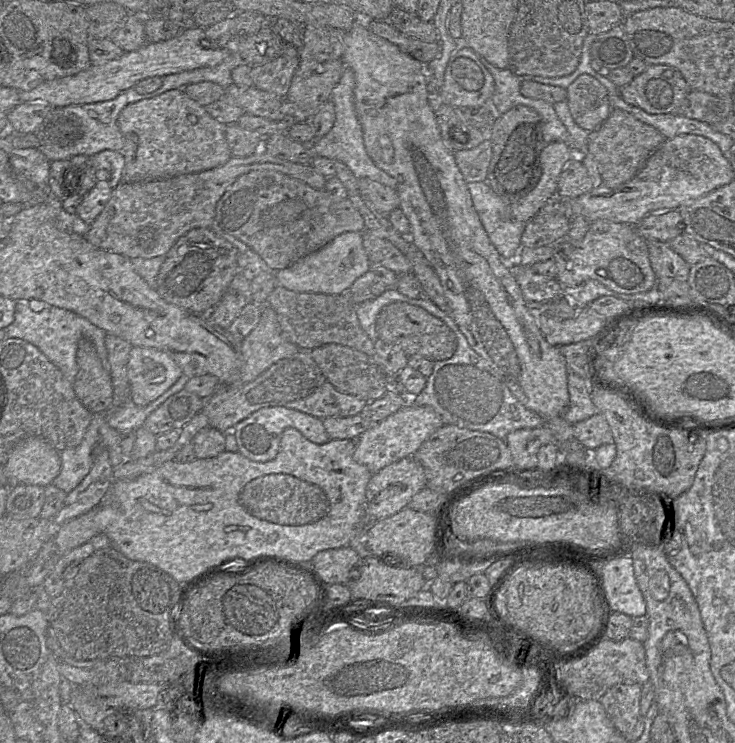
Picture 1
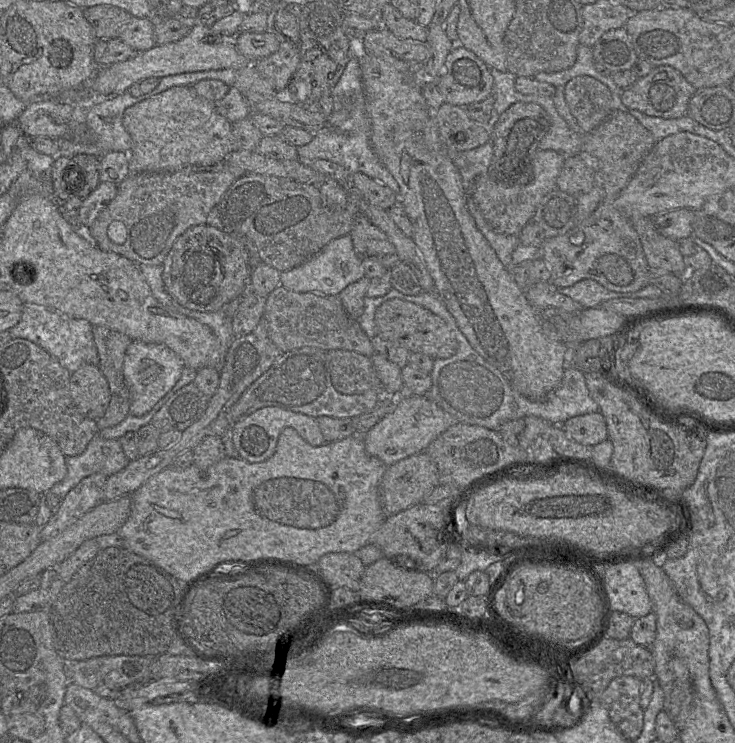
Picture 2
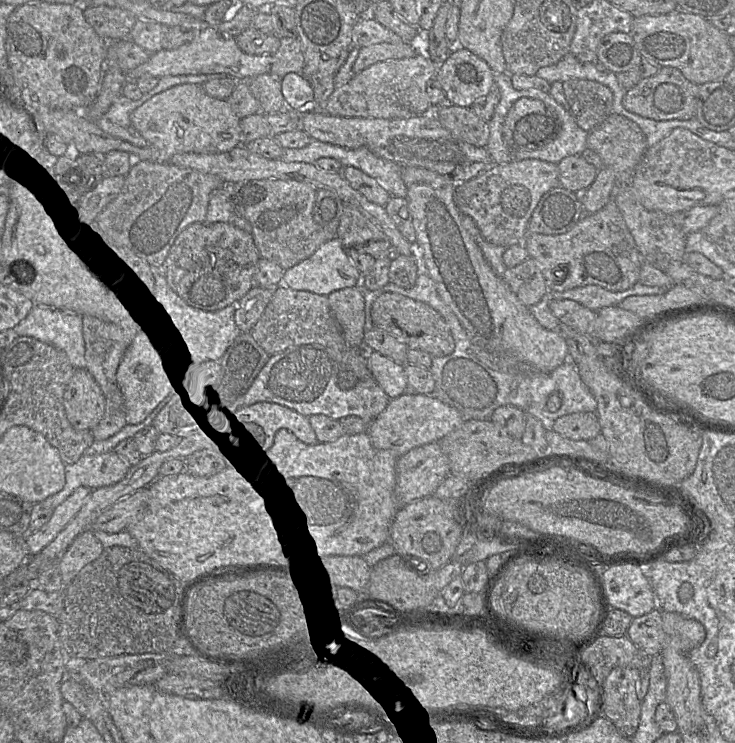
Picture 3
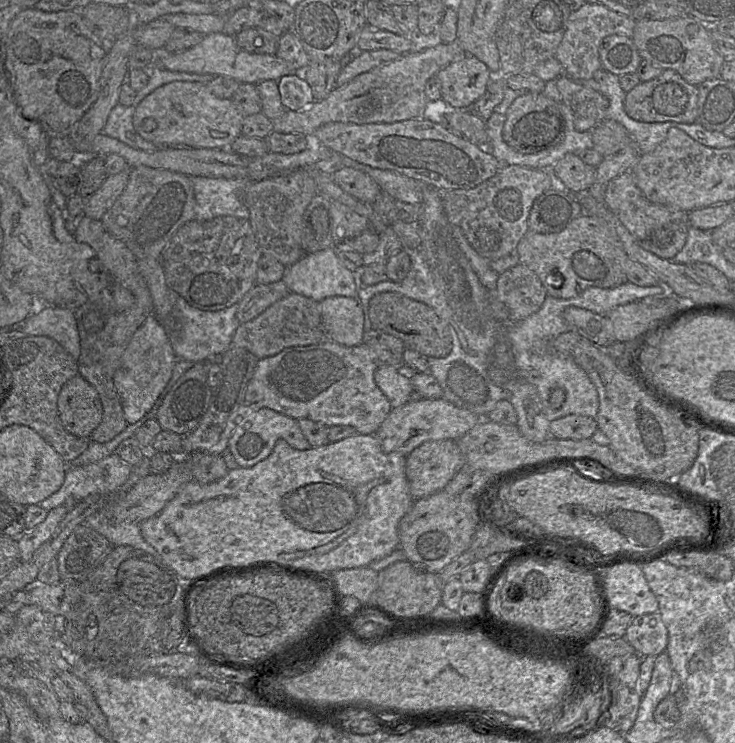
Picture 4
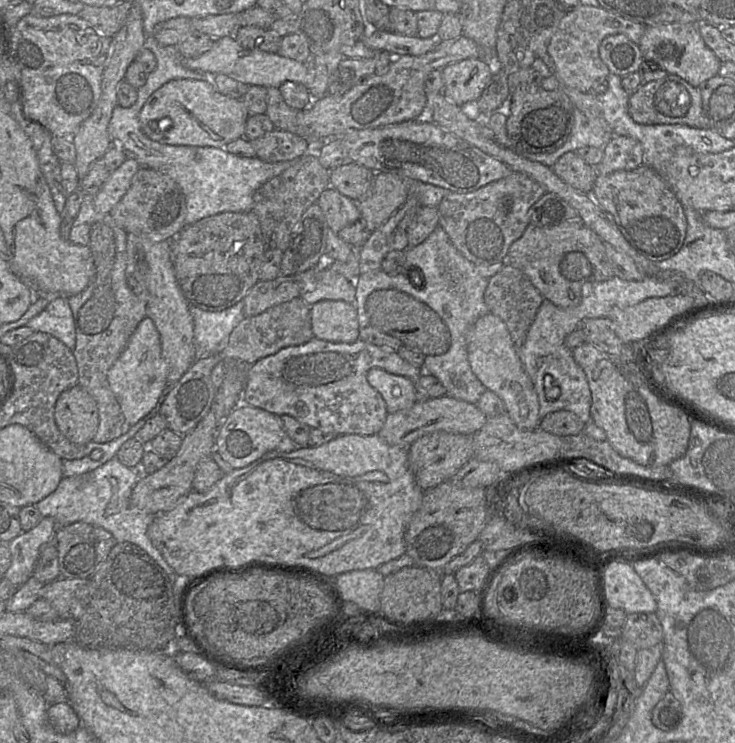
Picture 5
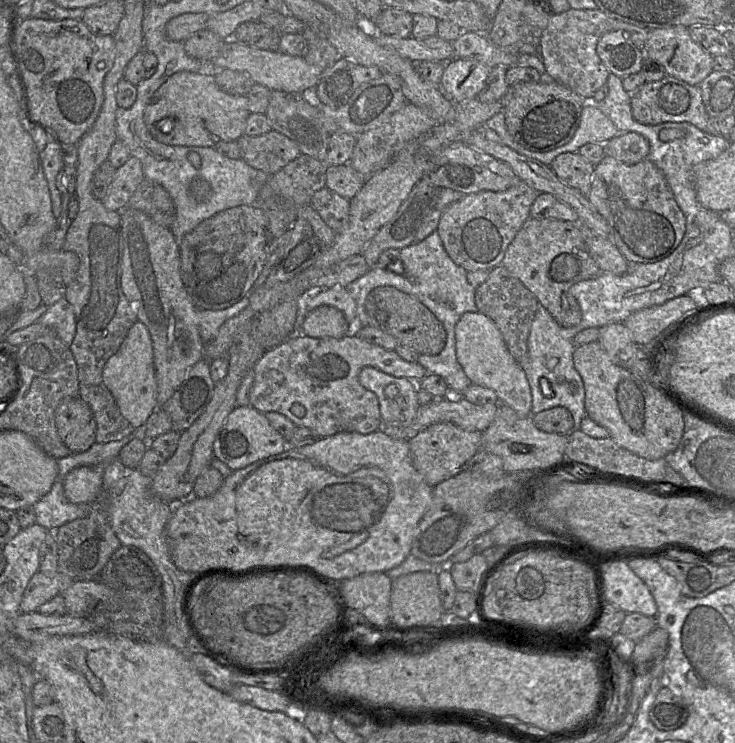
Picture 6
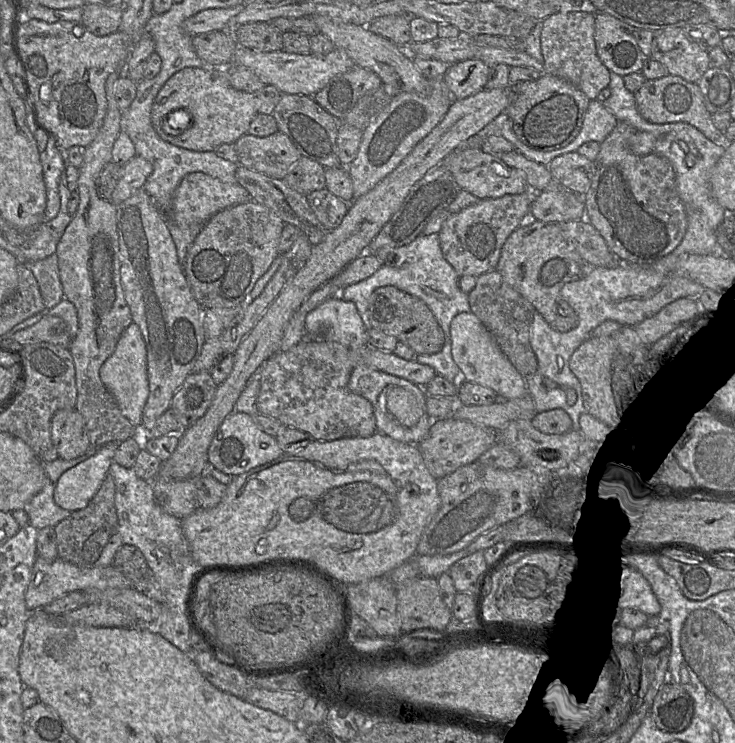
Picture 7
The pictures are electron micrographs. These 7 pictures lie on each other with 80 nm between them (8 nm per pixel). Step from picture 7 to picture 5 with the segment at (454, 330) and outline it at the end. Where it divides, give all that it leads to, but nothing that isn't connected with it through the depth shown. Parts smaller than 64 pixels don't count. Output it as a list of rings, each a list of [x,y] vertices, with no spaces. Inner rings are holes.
[[[491,313],[479,317],[468,332],[467,352],[472,372],[487,390],[501,398],[513,423],[524,431],[538,428],[541,418],[537,393],[519,359],[518,348],[512,342],[506,324]]]

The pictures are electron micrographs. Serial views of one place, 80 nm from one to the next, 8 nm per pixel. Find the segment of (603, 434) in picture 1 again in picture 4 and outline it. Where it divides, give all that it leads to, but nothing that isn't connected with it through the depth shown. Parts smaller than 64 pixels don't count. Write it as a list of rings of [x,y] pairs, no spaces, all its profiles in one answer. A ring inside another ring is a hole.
[[[574,414],[555,419],[549,424],[549,435],[555,439],[590,439],[597,430],[595,418]]]

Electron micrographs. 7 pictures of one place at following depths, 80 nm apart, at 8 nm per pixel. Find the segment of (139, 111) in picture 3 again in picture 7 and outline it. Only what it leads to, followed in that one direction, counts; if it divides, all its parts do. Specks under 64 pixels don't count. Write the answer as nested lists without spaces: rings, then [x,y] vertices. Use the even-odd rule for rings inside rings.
[[[186,67],[173,74],[159,90],[151,109],[151,123],[158,136],[174,146],[193,151],[215,151],[221,144],[233,144],[246,134],[257,114],[255,94],[234,89],[224,68]],[[180,109],[190,114],[191,125],[180,135],[169,135],[162,129],[161,119]]]

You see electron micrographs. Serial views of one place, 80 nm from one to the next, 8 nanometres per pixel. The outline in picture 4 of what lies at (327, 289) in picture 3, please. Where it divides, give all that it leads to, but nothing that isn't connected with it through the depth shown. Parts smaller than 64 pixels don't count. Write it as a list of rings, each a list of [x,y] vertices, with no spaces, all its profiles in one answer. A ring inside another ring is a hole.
[[[333,247],[304,255],[299,261],[286,268],[282,281],[290,292],[308,297],[317,302],[332,296],[357,299],[355,273],[341,263]]]

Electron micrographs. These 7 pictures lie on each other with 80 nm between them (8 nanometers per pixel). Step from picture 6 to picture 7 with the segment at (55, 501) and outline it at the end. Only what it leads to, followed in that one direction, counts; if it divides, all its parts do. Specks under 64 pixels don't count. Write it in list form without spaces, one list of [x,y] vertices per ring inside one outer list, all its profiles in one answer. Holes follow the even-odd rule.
[[[46,477],[42,489],[24,506],[30,517],[30,525],[38,530],[55,527],[72,512],[59,507],[54,501],[55,484]]]

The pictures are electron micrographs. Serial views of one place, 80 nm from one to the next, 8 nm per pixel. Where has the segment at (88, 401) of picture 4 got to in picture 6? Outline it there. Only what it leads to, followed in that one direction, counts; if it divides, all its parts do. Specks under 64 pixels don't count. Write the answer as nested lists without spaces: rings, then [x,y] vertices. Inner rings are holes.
[[[78,396],[65,398],[55,409],[58,435],[72,453],[87,451],[96,441],[96,421],[90,407]]]

